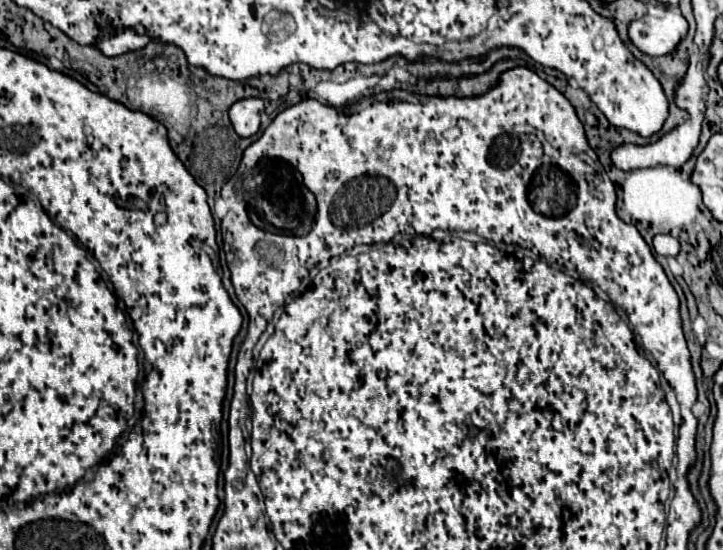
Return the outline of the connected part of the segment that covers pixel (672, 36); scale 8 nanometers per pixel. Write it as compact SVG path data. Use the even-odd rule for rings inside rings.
M666 10L662 16L644 16L634 20L628 27L628 36L632 44L652 56L672 53L686 35L688 22L680 12ZM647 20L652 20L652 24Z

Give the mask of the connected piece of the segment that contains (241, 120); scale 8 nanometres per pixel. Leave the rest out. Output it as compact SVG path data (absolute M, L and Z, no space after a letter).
M242 98L230 106L230 120L234 130L248 138L258 132L260 128L260 116L264 112L264 100L262 98Z

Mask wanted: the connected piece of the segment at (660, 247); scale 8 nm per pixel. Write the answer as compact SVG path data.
M658 234L654 236L654 250L660 256L676 256L680 246L678 246L678 240L672 238L670 234Z

